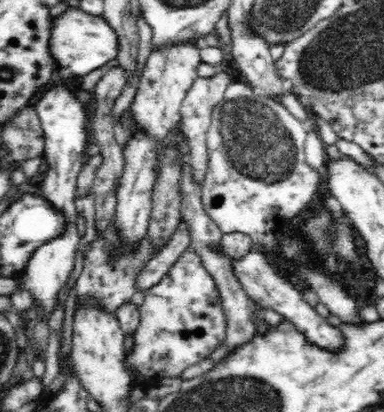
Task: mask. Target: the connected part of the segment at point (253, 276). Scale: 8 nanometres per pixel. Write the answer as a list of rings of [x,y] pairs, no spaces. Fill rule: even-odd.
[[[212,245],[212,249],[223,257],[230,258],[231,267],[234,270],[235,276],[244,288],[248,301],[250,299],[257,301],[258,305],[264,305],[265,309],[274,310],[276,313],[284,316],[294,324],[307,338],[310,343],[325,349],[326,351],[340,351],[342,345],[346,343],[346,338],[342,334],[339,326],[332,326],[326,322],[324,317],[320,317],[315,311],[315,308],[306,303],[302,298],[302,293],[288,282],[286,278],[278,275],[276,269],[265,258],[263,253],[255,253],[252,249],[243,256],[233,259],[229,253],[225,252],[225,248],[218,245]]]

